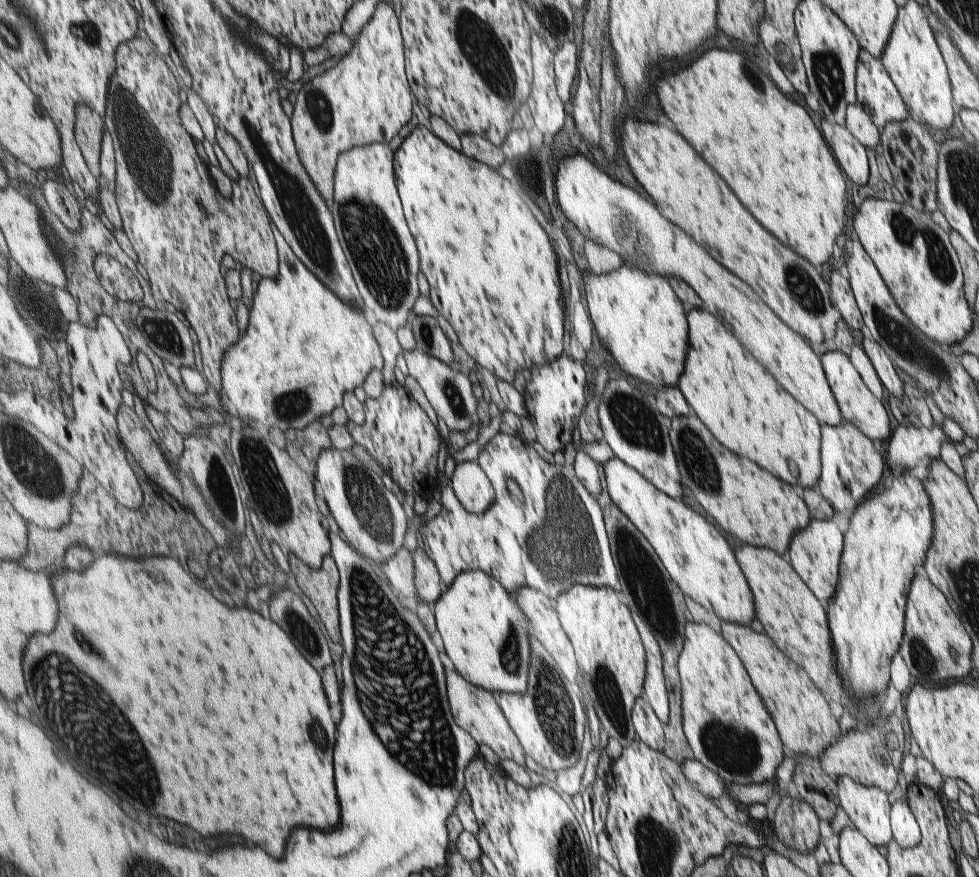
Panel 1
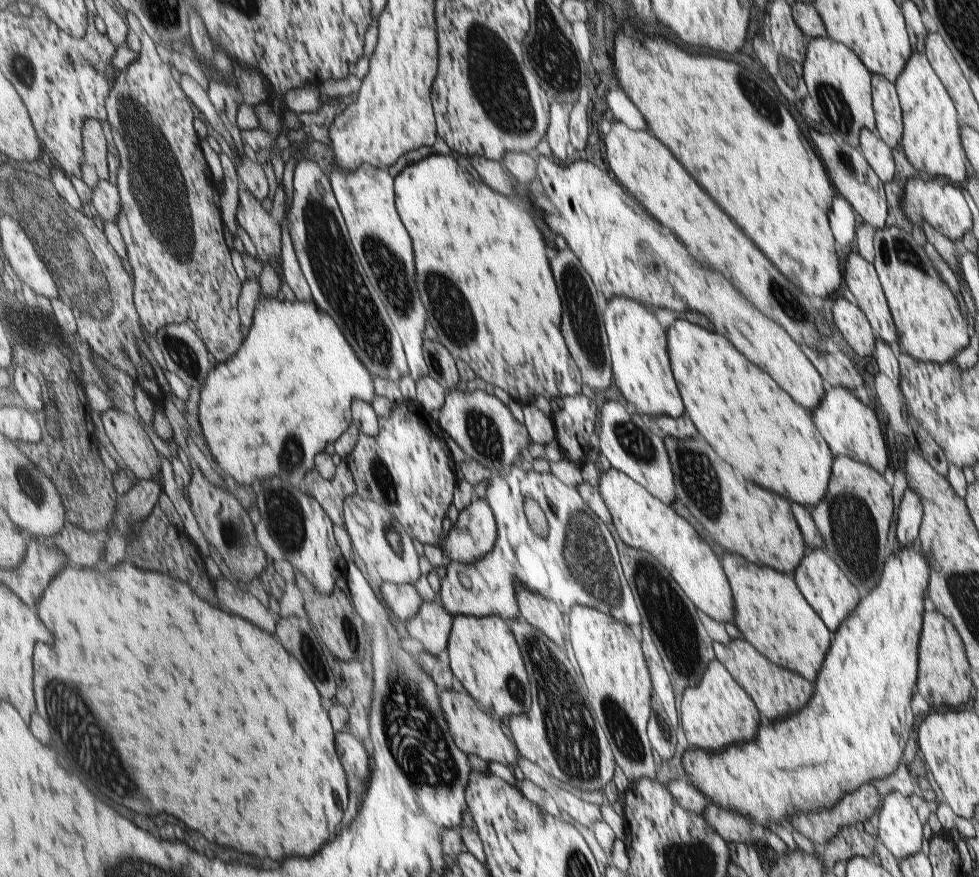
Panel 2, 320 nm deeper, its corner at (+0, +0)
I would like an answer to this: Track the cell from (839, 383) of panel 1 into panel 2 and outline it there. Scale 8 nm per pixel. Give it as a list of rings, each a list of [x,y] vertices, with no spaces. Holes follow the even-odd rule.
[[[828,387],[817,408],[813,409],[811,420],[836,457],[841,455],[858,460],[879,473],[887,468],[887,452],[875,414],[857,398],[853,398],[846,388]]]

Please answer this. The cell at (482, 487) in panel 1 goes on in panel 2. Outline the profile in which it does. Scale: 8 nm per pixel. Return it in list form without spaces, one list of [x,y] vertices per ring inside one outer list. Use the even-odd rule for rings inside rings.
[[[482,490],[476,492],[474,498],[459,514],[457,522],[448,531],[443,540],[443,554],[449,558],[450,563],[458,562],[464,565],[475,565],[477,561],[485,559],[494,551],[498,541],[498,521],[494,510]]]

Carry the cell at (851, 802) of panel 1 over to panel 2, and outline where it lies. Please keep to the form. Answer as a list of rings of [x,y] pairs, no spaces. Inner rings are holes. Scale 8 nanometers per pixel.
[[[899,791],[887,793],[879,810],[876,840],[897,859],[921,852],[921,827],[915,809]]]

